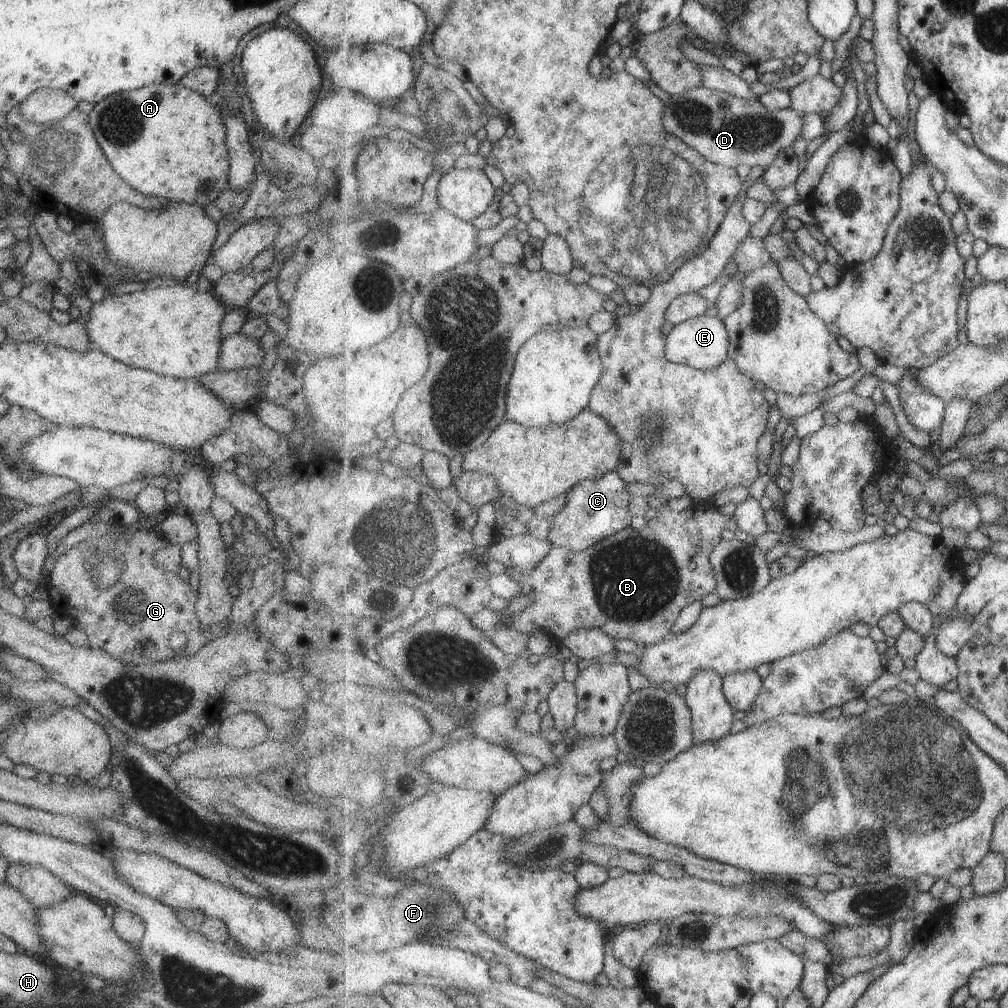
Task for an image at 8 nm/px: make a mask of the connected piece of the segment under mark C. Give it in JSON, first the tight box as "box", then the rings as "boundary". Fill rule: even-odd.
{"box":[550,470,635,551],"boundary":[[[618,470],[597,479],[588,479],[570,491],[566,506],[556,516],[550,540],[556,547],[585,551],[595,544],[632,526],[635,514],[631,504],[634,496],[628,492],[628,484]]]}

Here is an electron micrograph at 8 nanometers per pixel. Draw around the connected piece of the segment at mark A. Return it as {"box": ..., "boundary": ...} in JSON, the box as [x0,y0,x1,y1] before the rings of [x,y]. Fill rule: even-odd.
{"box":[88,83,230,208],"boundary":[[[152,83],[139,89],[117,92],[104,97],[93,105],[92,112],[89,112],[88,118],[99,147],[103,150],[113,169],[118,173],[119,177],[122,177],[132,188],[135,188],[136,191],[141,192],[143,195],[156,197],[165,202],[196,203],[204,208],[217,198],[219,192],[228,188],[230,161],[225,143],[226,127],[220,118],[219,110],[214,106],[211,98],[207,98],[195,90],[182,86],[180,83],[173,85]]]}

